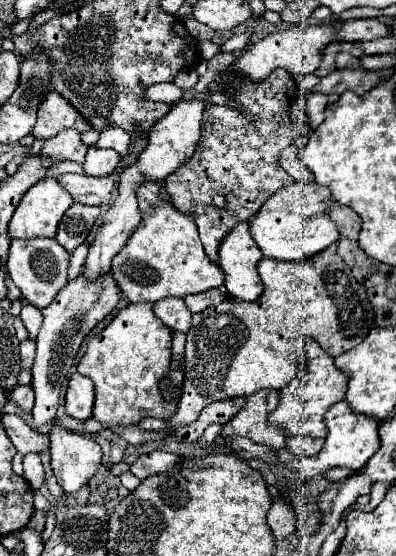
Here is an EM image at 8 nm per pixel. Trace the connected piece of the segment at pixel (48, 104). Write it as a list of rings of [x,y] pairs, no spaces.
[[[51,91],[37,111],[37,123],[33,127],[33,135],[41,139],[49,139],[65,127],[73,127],[83,133],[89,129],[89,123],[85,123],[85,117],[81,117],[77,109],[71,109],[65,97]]]

